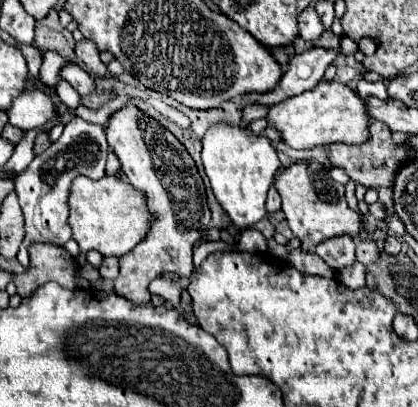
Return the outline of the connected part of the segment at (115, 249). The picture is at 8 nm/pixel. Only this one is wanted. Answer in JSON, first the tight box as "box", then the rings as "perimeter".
{"box":[67,175,149,268],"perimeter":[[[105,175],[99,181],[89,177],[77,177],[71,185],[71,193],[67,199],[69,205],[69,227],[73,231],[73,239],[79,243],[80,255],[76,260],[81,268],[87,251],[99,251],[103,255],[125,255],[137,245],[149,229],[149,211],[145,207],[145,195],[133,189],[129,183],[117,181],[113,175]]]}

